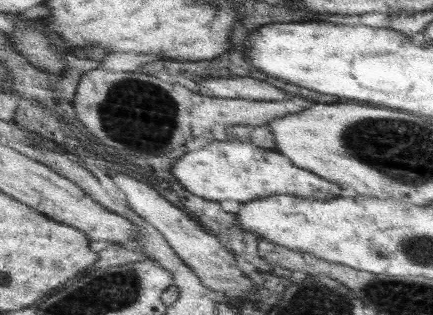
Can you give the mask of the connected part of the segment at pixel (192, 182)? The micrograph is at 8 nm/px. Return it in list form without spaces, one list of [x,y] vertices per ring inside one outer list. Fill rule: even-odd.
[[[212,140],[201,149],[180,157],[171,172],[187,191],[216,203],[223,200],[254,202],[277,194],[298,195],[307,199],[333,199],[346,194],[339,183],[334,183],[313,171],[298,167],[281,152],[258,147],[240,140]]]

